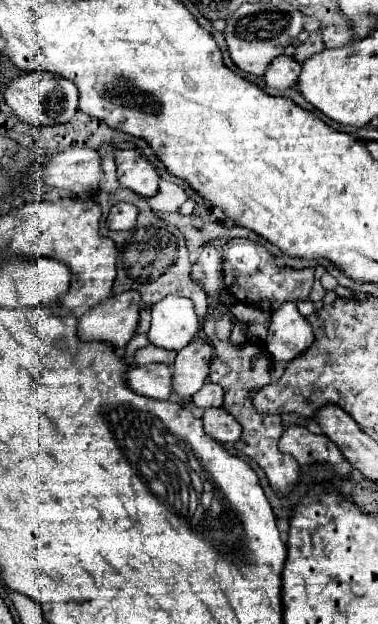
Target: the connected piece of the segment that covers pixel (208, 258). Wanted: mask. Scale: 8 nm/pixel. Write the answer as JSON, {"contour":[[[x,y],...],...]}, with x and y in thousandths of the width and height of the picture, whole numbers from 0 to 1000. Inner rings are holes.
{"contour":[[[542,389],[532,396],[532,409],[511,421],[505,444],[511,444],[511,450],[526,450],[526,457],[542,463],[542,470],[553,476],[579,473],[595,463],[590,415],[585,415],[579,396],[569,389]]]}

